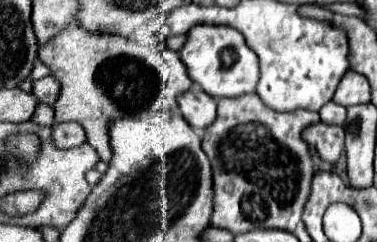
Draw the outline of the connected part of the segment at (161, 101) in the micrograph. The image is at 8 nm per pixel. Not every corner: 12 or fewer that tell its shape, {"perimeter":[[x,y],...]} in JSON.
{"perimeter":[[69,26],[39,46],[103,162],[109,122],[173,108],[179,52]]}

